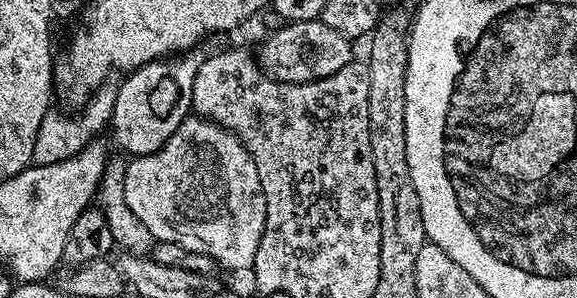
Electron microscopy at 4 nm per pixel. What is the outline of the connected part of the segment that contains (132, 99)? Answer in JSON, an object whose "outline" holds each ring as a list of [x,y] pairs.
{"outline":[[[187,51],[182,55],[172,55],[166,59],[151,61],[148,65],[142,65],[140,69],[128,72],[127,77],[115,90],[115,106],[113,107],[112,119],[109,124],[109,134],[124,149],[131,153],[132,158],[144,157],[161,147],[181,127],[181,123],[192,112],[191,100],[193,99],[193,79],[201,67],[204,54],[199,51]]]}

